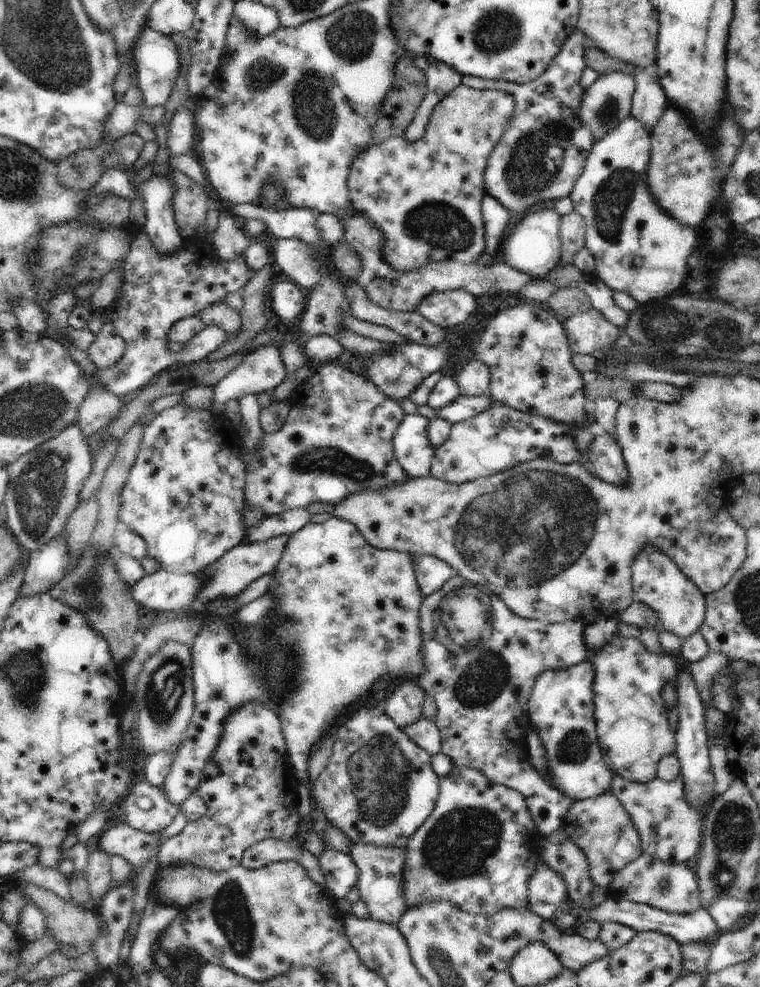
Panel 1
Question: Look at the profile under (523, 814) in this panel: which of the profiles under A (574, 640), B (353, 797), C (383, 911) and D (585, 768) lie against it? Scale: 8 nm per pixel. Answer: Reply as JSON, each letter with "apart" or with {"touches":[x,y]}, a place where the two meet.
{"A":{"touches":[509,788]},"B":{"touches":[428,815]},"C":{"touches":[403,878]},"D":"apart"}

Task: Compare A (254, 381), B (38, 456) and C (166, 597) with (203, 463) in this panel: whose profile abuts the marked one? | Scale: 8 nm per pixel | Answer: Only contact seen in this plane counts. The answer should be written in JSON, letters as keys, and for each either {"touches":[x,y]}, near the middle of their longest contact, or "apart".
{"A":{"touches":[216,412]},"B":"apart","C":{"touches":[177,573]}}

